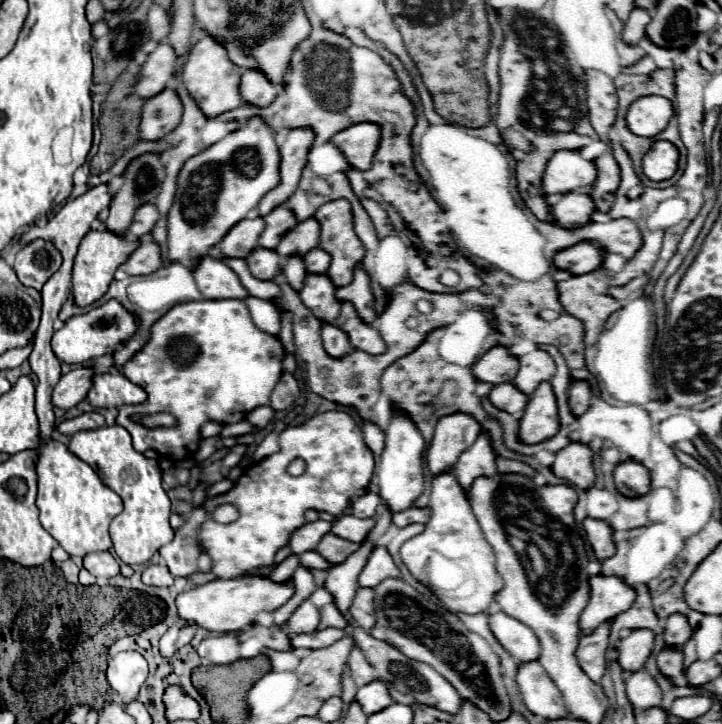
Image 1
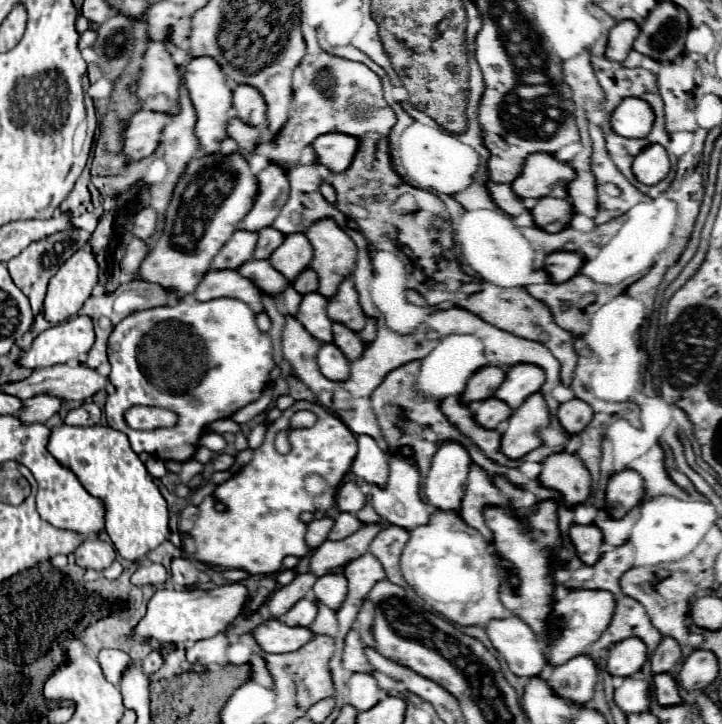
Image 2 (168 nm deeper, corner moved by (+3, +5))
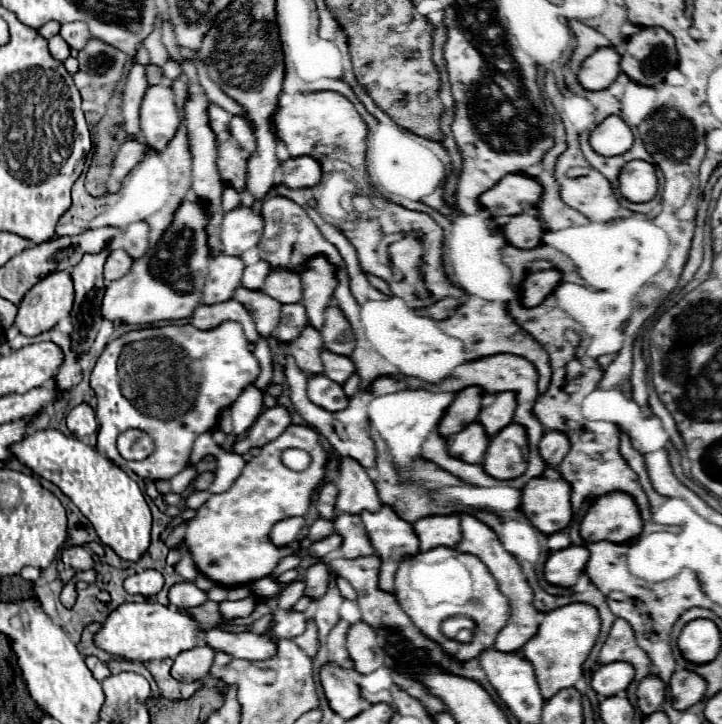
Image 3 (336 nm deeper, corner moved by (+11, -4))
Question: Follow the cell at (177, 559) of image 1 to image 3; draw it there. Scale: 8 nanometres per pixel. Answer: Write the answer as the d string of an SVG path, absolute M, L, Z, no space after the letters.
M181 581L175 583L169 589L169 601L173 605L177 605L179 609L189 609L189 607L197 607L207 599L205 591L201 591L193 581Z

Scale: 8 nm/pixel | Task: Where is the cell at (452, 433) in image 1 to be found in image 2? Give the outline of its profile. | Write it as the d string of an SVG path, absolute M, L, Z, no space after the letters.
M445 442L433 456L431 470L425 478L427 504L437 510L461 512L465 484L469 474L469 454L461 444Z

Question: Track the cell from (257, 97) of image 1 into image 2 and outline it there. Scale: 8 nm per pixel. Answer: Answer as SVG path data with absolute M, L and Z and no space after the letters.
M237 86L233 92L233 106L241 122L249 126L265 126L265 100L253 86Z

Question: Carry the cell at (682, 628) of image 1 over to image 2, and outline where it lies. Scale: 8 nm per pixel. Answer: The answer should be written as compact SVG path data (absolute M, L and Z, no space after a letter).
M663 638L659 648L651 654L651 672L653 674L669 674L677 668L677 662L681 660L679 644L673 638Z

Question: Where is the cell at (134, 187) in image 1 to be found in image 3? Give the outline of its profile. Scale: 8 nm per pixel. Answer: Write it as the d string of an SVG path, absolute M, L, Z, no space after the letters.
M105 245L99 253L87 253L79 261L79 265L73 267L73 271L71 271L73 285L75 285L75 305L73 305L73 311L71 311L73 325L75 325L75 331L73 331L73 347L79 353L85 353L91 347L91 343L93 343L97 331L99 331L99 325L103 321L103 317L101 317L101 301L103 301L103 295L105 295L103 267L105 267L105 261L107 261L109 253L111 253L111 245Z

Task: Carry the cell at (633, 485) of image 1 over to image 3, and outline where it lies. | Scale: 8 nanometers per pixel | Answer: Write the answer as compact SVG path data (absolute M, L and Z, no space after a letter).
M623 491L601 495L581 521L581 537L587 543L603 539L623 543L637 537L641 529L643 519L639 507L635 499Z

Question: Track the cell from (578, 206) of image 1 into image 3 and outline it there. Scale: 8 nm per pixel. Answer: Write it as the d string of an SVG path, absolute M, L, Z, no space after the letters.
M515 215L511 221L503 227L503 233L507 235L507 241L521 249L533 249L541 245L541 237L545 233L545 227L539 217L533 215Z

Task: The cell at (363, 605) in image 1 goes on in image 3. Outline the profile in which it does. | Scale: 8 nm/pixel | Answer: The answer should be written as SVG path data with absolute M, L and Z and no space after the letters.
M357 621L349 627L347 649L359 673L371 673L379 667L385 667L387 655L377 639L375 629L365 621Z

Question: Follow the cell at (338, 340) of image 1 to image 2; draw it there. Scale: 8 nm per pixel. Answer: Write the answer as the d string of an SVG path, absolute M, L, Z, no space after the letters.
M323 344L317 354L321 374L333 382L345 382L349 378L349 362L335 344Z

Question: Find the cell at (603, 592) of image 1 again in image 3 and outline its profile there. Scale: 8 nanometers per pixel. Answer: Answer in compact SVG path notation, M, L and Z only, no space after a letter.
M569 603L543 615L539 631L523 647L523 657L529 659L531 665L535 667L543 699L553 697L557 691L565 687L575 687L575 683L583 675L583 663L587 661L599 635L599 627L601 627L599 611L587 603Z

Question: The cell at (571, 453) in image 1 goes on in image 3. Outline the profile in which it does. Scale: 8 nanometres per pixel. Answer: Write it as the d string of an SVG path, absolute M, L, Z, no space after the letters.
M533 477L523 489L521 509L541 533L561 531L573 517L571 485L565 479Z

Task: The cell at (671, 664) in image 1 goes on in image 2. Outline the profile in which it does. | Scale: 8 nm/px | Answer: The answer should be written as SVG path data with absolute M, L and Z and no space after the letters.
M657 674L653 678L653 686L655 686L655 700L659 706L667 708L681 704L681 696L671 674Z

